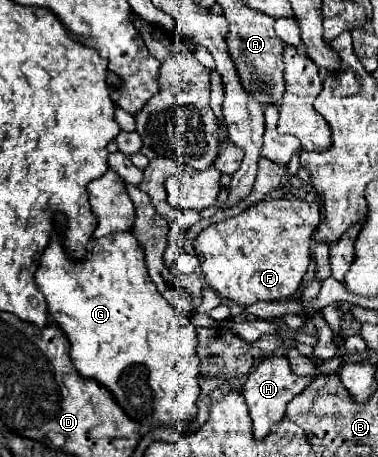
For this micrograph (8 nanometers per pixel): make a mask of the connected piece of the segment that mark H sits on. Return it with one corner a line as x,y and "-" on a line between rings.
268,357
268,359
260,361
260,365
246,379
244,391
242,391
244,401
250,409
250,417
254,421
256,439
264,439
272,431
272,425
276,425
276,421
284,419
288,401
292,401
304,387
308,387
312,383
312,379
314,377
298,377
296,373
292,373
292,369
284,357

